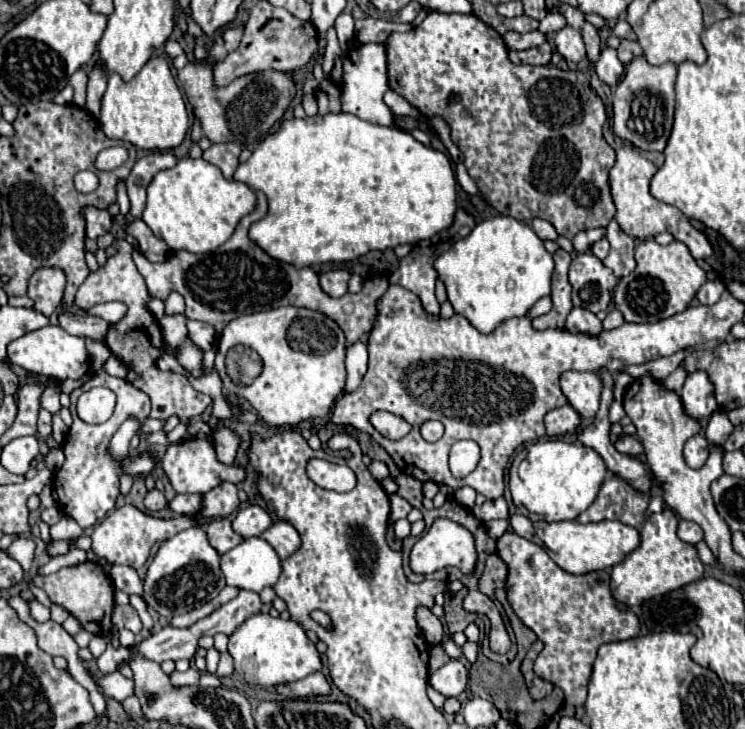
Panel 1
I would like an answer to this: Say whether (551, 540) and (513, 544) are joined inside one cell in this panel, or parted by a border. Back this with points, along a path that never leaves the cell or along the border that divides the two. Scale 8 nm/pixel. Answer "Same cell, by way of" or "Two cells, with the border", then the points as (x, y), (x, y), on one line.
Two cells, with the border (510, 529), (520, 535), (520, 537), (541, 545), (549, 554), (550, 559), (564, 569), (564, 571), (568, 571), (568, 573), (583, 575), (597, 571)

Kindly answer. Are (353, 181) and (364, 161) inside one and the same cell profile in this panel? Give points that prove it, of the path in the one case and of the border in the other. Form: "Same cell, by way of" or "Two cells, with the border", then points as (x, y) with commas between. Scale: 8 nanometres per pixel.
Same cell, by way of (360, 172)

